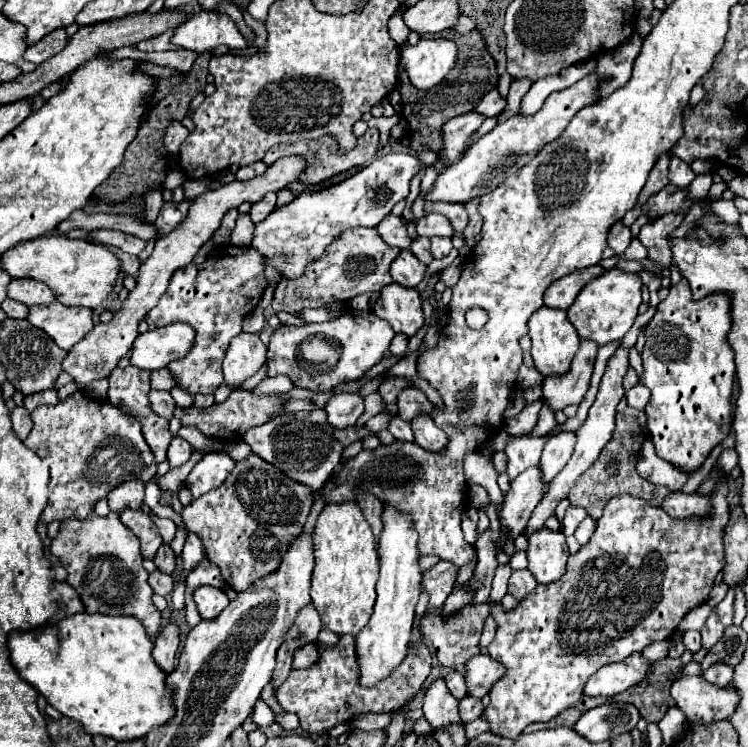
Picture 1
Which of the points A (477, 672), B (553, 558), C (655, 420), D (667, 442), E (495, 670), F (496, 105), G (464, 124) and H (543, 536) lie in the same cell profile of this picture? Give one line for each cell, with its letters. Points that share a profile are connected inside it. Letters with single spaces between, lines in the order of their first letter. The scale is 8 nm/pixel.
A E
B H
C D
F
G

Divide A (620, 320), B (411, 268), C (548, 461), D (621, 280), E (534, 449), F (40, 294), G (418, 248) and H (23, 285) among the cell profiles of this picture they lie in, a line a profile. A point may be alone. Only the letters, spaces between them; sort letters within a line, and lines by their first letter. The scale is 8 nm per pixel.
A D
B
C
E
F H
G

